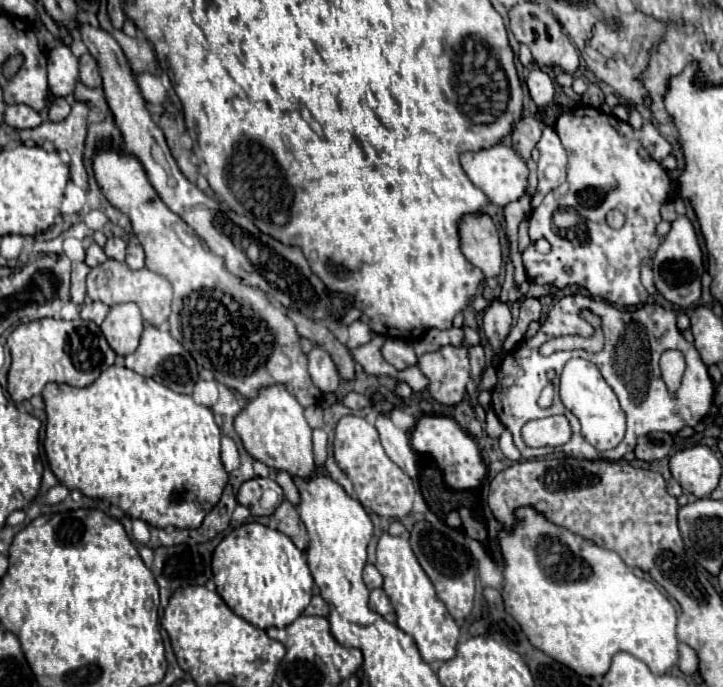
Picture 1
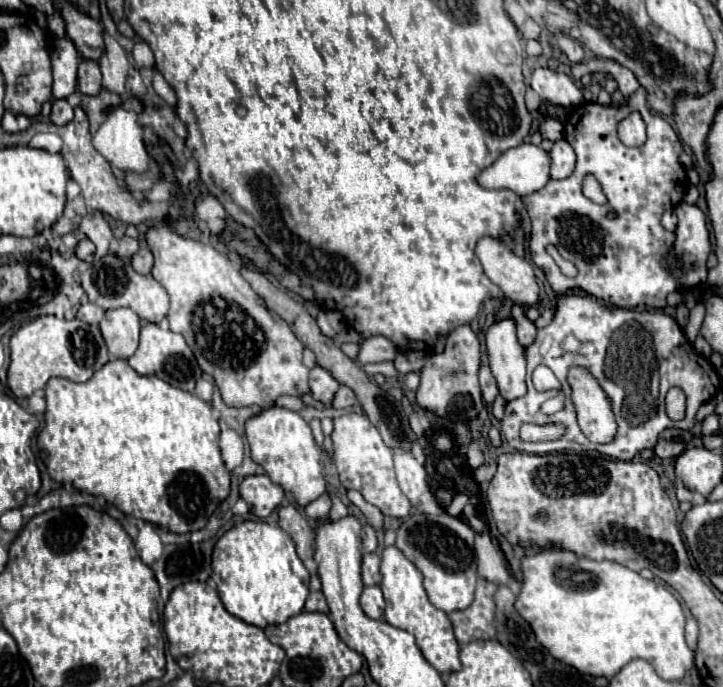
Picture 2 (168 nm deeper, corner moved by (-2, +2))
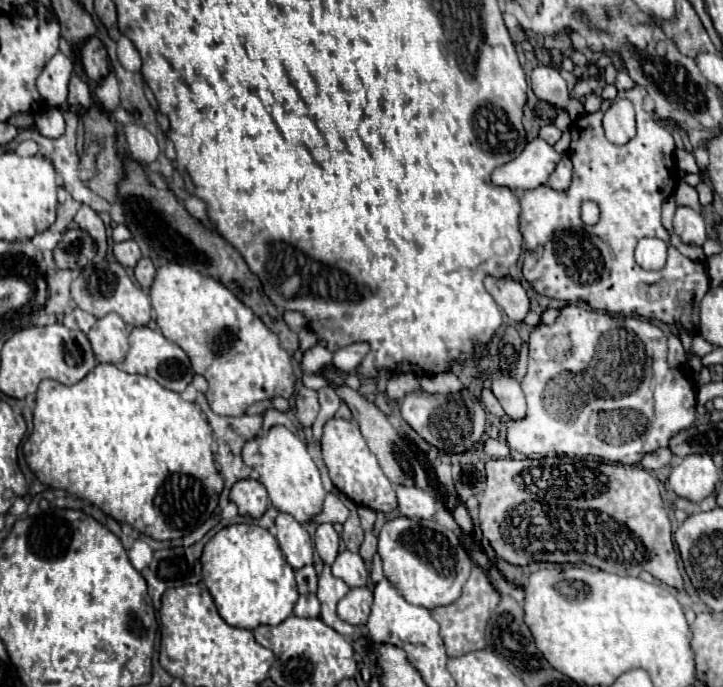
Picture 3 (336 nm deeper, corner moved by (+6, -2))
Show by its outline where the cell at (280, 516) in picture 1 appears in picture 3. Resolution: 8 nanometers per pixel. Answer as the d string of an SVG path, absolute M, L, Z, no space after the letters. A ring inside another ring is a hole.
M287 513L277 515L275 527L277 527L277 541L281 545L287 563L293 569L309 565L313 561L313 543L307 529Z

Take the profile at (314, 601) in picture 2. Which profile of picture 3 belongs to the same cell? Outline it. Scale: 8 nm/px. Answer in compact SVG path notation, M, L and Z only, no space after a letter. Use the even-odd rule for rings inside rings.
M301 595L295 609L293 609L293 615L297 615L297 617L319 617L319 611L321 611L321 603L319 603L317 595Z

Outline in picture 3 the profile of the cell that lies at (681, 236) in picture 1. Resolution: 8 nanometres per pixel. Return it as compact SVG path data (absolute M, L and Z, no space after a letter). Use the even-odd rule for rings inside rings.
M677 207L675 217L673 217L673 227L675 227L675 233L681 237L681 241L687 245L699 245L701 247L707 239L705 221L691 207Z

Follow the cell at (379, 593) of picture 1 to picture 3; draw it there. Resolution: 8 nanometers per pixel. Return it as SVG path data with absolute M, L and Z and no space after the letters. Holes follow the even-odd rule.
M369 587L349 589L349 593L337 603L337 615L349 625L365 625L373 605L373 591Z

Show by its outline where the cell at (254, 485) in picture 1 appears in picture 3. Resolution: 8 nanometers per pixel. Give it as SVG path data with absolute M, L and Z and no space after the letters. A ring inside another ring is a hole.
M255 479L237 481L229 493L229 499L239 507L239 515L249 515L251 519L259 519L269 505L265 487Z

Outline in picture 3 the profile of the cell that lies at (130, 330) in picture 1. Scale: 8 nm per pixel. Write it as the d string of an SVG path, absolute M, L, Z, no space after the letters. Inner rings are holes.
M109 313L103 319L99 319L91 331L89 331L89 341L91 347L97 355L99 363L121 363L125 359L127 353L127 325L123 323L123 319L117 313Z

